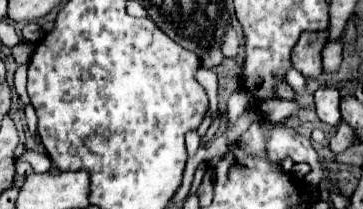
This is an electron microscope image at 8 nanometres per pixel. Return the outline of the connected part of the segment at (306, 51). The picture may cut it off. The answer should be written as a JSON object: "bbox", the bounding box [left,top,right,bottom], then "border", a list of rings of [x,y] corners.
{"bbox":[291,28,329,78],"border":[[[325,28],[323,32],[305,32],[295,44],[291,52],[291,62],[303,76],[317,78],[323,72],[321,50],[327,42],[327,36],[329,36],[329,28]]]}

